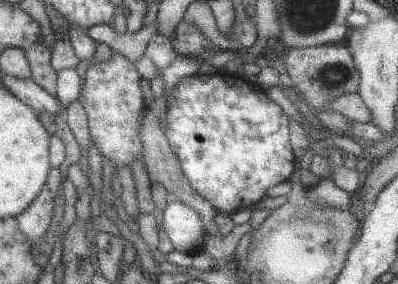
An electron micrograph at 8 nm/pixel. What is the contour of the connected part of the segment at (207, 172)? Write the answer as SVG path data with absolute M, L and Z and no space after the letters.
M221 69L201 78L188 75L179 79L176 87L165 96L168 109L163 129L172 150L180 159L190 187L211 202L217 211L230 215L231 212L251 207L266 196L269 187L287 182L291 177L296 160L289 141L292 121L257 82Z

